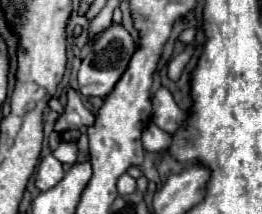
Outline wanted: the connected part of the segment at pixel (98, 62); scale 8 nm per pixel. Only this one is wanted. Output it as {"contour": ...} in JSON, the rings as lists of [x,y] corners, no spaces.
{"contour":[[[111,24],[99,36],[99,40],[93,44],[91,54],[87,54],[87,58],[81,62],[81,68],[79,68],[79,90],[81,90],[81,94],[105,98],[115,88],[115,84],[119,82],[123,72],[127,70],[129,60],[135,54],[135,50],[137,50],[137,44],[135,44],[133,36],[123,28],[123,24]]]}

